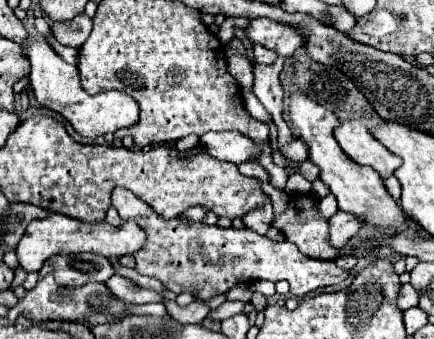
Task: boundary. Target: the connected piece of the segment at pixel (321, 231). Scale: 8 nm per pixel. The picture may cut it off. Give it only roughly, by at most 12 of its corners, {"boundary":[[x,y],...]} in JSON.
{"boundary":[[309,195],[293,197],[273,219],[301,253],[331,261],[329,223]]}

